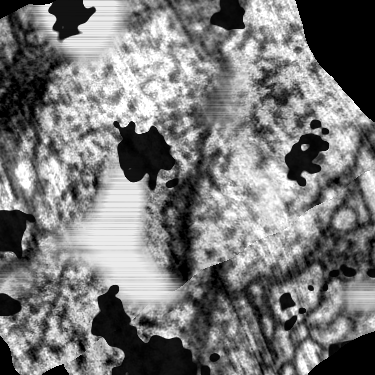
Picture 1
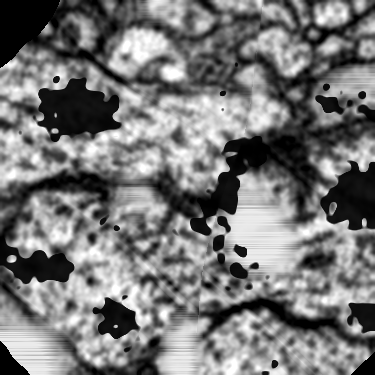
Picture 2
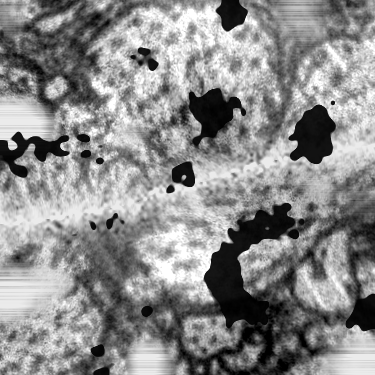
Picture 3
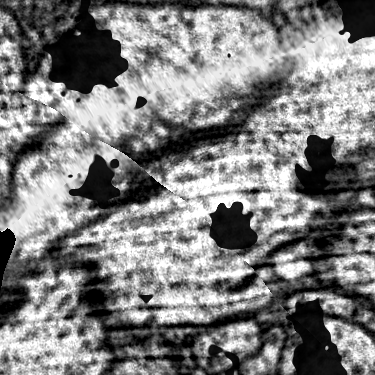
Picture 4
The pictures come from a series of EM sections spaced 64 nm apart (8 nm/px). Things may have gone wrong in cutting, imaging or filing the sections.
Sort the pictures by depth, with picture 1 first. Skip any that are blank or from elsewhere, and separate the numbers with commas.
1, 2, 3, 4

